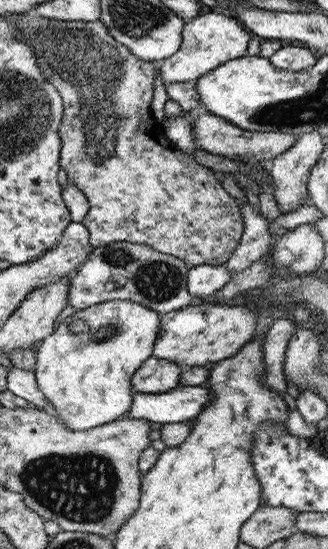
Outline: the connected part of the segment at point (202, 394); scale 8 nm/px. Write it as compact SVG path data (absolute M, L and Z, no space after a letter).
M206 385L177 386L161 394L135 393L132 408L125 416L149 422L189 423L197 418L210 401L210 390Z

